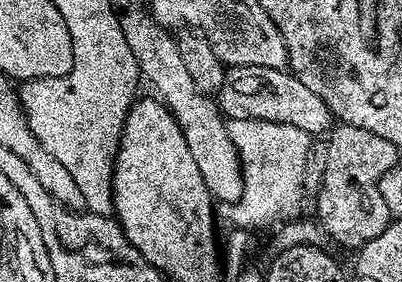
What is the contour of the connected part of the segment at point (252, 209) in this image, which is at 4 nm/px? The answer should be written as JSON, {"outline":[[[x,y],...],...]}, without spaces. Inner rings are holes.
{"outline":[[[230,119],[227,123],[229,138],[243,159],[243,195],[230,203],[231,222],[235,226],[267,226],[270,222],[283,222],[299,210],[301,199],[301,171],[305,156],[313,141],[293,124],[269,120]]]}

